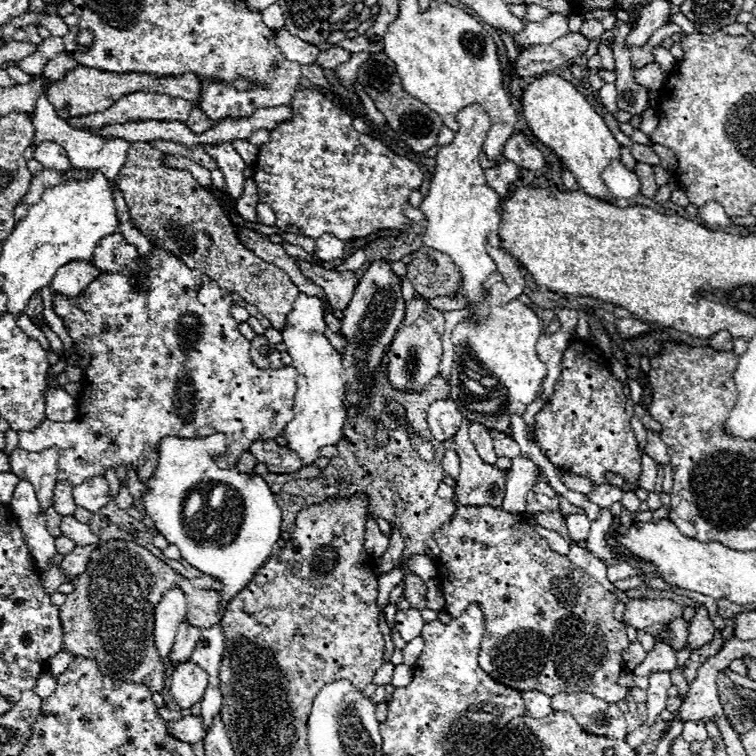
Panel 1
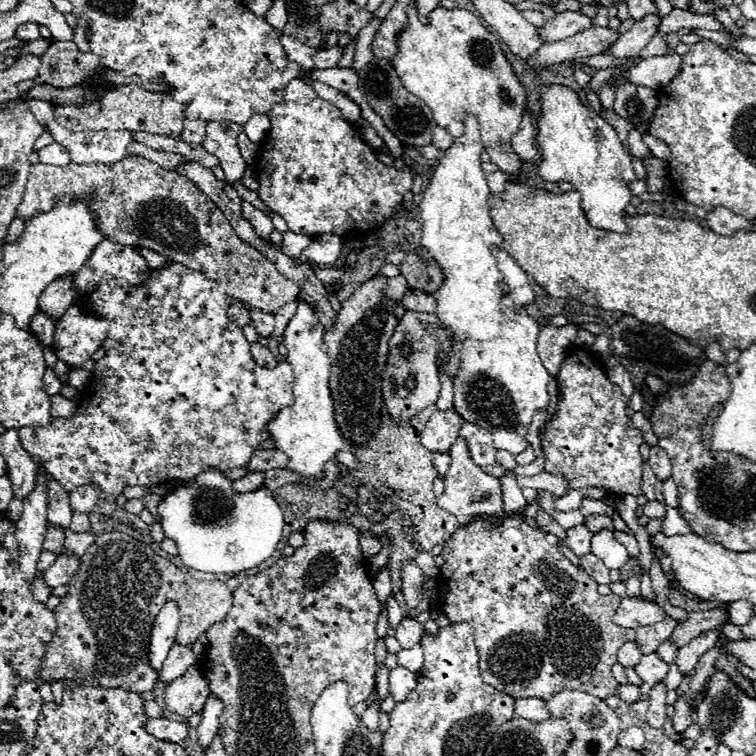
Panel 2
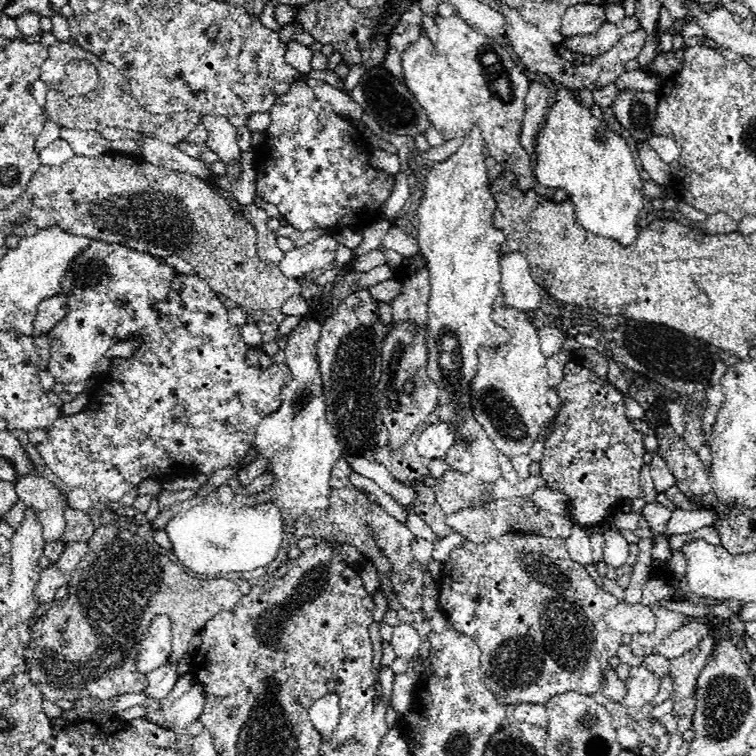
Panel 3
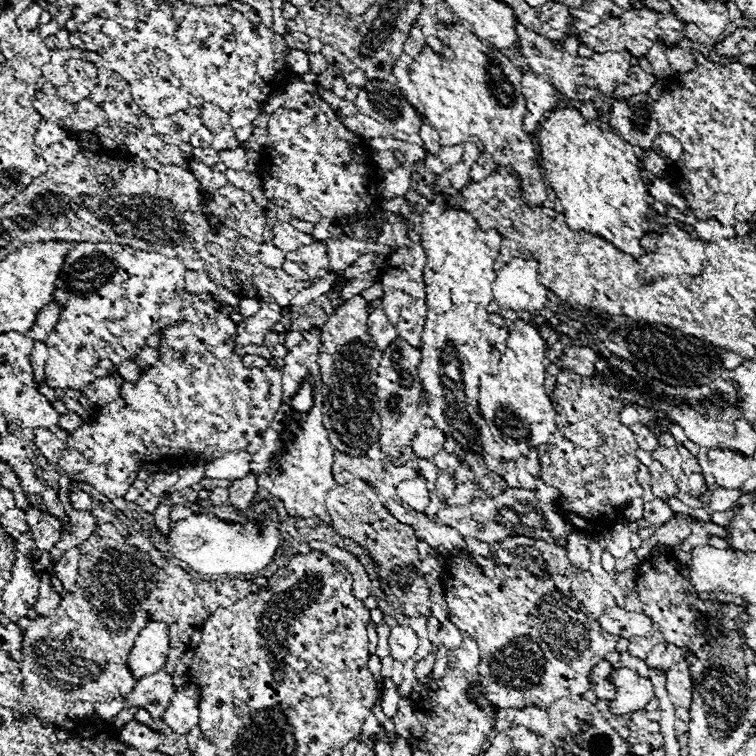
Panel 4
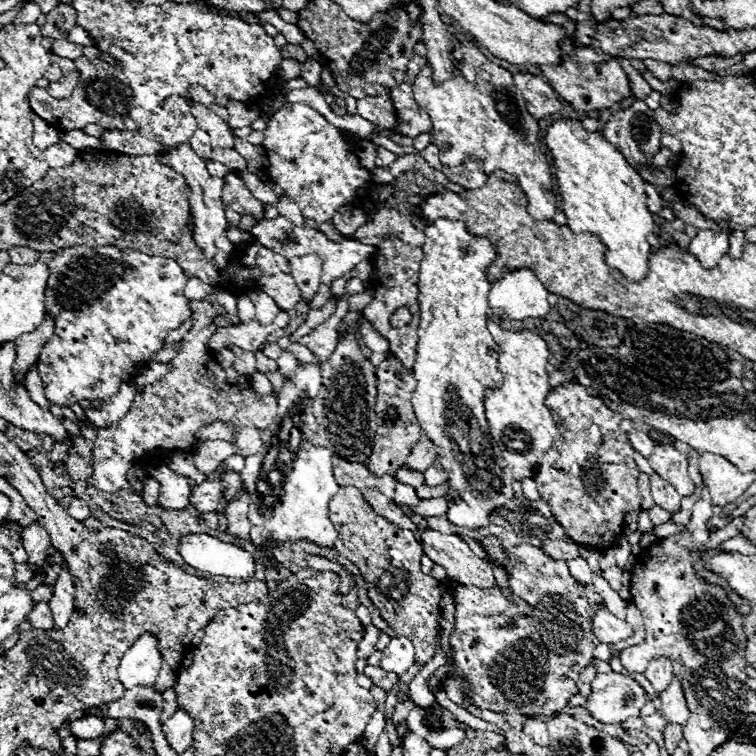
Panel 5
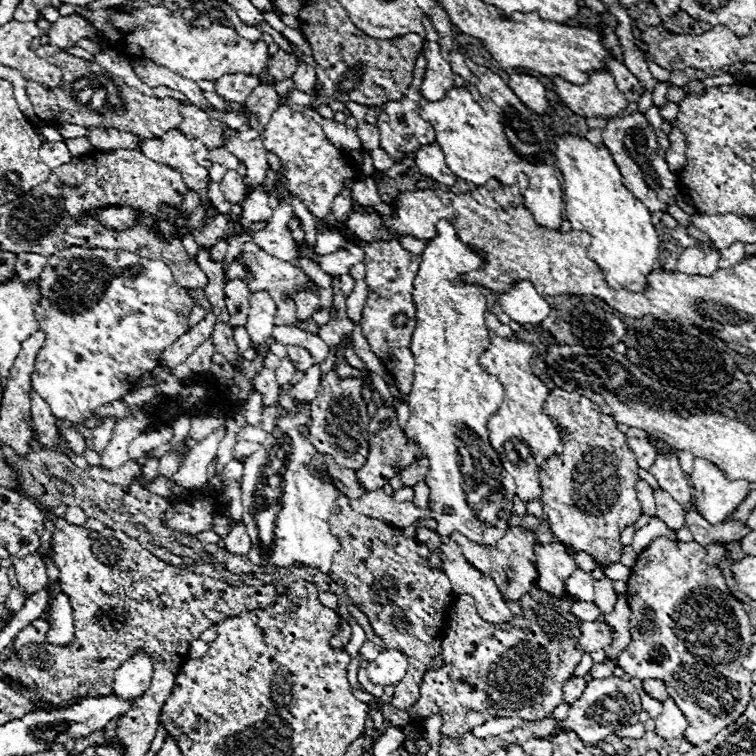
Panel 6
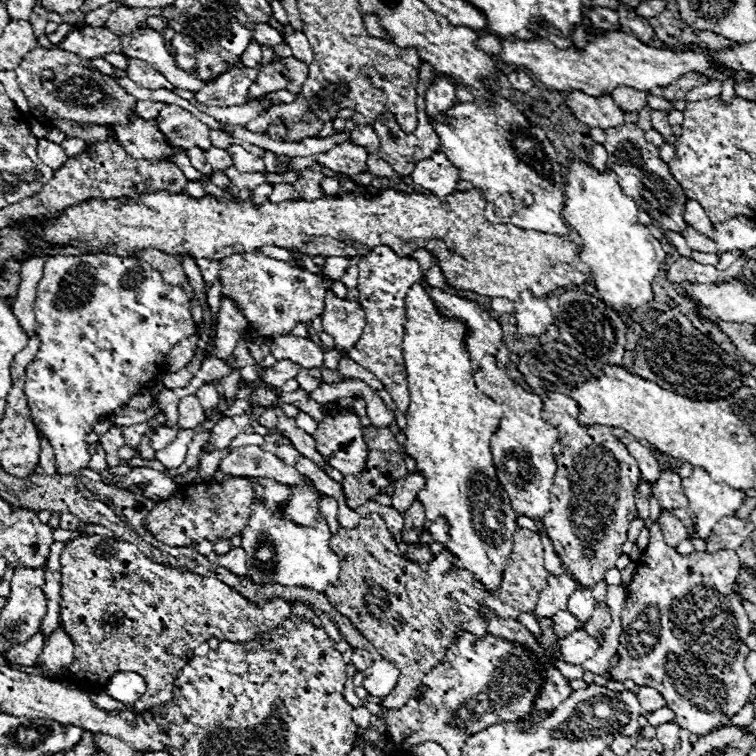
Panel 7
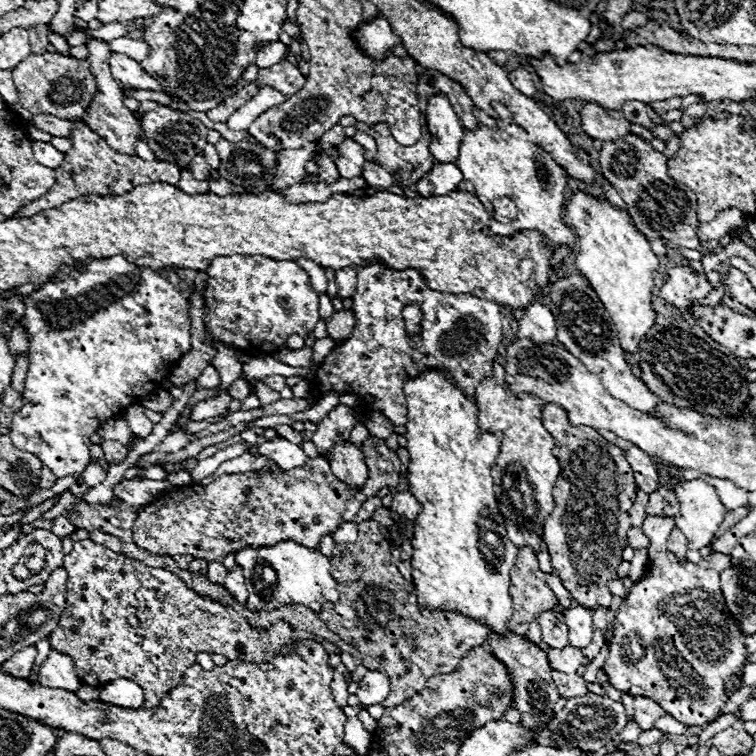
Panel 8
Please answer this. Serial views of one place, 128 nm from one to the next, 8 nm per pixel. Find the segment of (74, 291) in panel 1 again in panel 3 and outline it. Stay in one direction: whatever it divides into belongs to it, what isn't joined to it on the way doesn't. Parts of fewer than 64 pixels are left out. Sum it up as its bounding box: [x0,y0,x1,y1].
[34,294,66,334]

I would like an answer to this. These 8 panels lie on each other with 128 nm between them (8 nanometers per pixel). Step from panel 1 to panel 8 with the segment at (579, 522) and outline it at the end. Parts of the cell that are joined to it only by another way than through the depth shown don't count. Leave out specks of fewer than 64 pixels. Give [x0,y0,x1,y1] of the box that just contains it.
[564,604,594,648]

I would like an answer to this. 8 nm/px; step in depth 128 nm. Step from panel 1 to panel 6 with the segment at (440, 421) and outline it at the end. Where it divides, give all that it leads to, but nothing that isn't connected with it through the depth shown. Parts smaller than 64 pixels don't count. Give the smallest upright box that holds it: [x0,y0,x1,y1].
[400,458,428,488]

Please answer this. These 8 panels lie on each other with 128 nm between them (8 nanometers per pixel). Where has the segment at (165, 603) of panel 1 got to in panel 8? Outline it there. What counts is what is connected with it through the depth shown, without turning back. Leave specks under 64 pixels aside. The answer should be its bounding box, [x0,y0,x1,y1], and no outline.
[100,678,144,710]

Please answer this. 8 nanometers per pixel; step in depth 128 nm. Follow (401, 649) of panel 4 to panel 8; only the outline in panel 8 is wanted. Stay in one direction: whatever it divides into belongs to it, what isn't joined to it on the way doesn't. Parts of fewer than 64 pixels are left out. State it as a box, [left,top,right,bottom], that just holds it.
[358,670,390,706]

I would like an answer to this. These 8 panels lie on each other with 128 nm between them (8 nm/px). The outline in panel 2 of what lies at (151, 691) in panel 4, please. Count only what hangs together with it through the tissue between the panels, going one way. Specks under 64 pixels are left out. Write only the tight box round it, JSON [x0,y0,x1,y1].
[158,644,196,684]

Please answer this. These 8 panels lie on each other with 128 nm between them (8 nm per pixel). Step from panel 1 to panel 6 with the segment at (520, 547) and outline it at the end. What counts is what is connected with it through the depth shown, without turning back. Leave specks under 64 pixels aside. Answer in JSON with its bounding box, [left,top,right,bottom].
[408,586,582,742]

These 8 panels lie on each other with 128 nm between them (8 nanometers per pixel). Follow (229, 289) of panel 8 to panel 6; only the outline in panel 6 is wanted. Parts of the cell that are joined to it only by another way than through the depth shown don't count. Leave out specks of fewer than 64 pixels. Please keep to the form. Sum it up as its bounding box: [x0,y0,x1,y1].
[236,250,318,326]

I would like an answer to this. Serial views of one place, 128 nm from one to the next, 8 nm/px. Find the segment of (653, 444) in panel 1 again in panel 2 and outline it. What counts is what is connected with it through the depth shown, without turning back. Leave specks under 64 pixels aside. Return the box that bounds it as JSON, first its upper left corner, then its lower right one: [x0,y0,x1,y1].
[648,446,670,480]

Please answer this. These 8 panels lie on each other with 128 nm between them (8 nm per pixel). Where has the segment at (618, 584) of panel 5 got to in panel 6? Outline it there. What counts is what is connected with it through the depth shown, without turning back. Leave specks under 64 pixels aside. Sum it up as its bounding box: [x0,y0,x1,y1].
[594,578,616,614]

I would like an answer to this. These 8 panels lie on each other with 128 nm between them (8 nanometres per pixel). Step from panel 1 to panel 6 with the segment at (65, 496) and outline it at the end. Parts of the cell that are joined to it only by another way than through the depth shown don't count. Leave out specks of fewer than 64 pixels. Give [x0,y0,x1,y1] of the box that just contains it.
[12,554,44,598]

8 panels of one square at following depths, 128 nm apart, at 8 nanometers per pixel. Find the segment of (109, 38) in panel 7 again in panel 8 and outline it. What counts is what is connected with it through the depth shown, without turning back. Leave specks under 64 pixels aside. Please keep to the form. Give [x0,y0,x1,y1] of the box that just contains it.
[84,38,142,154]

